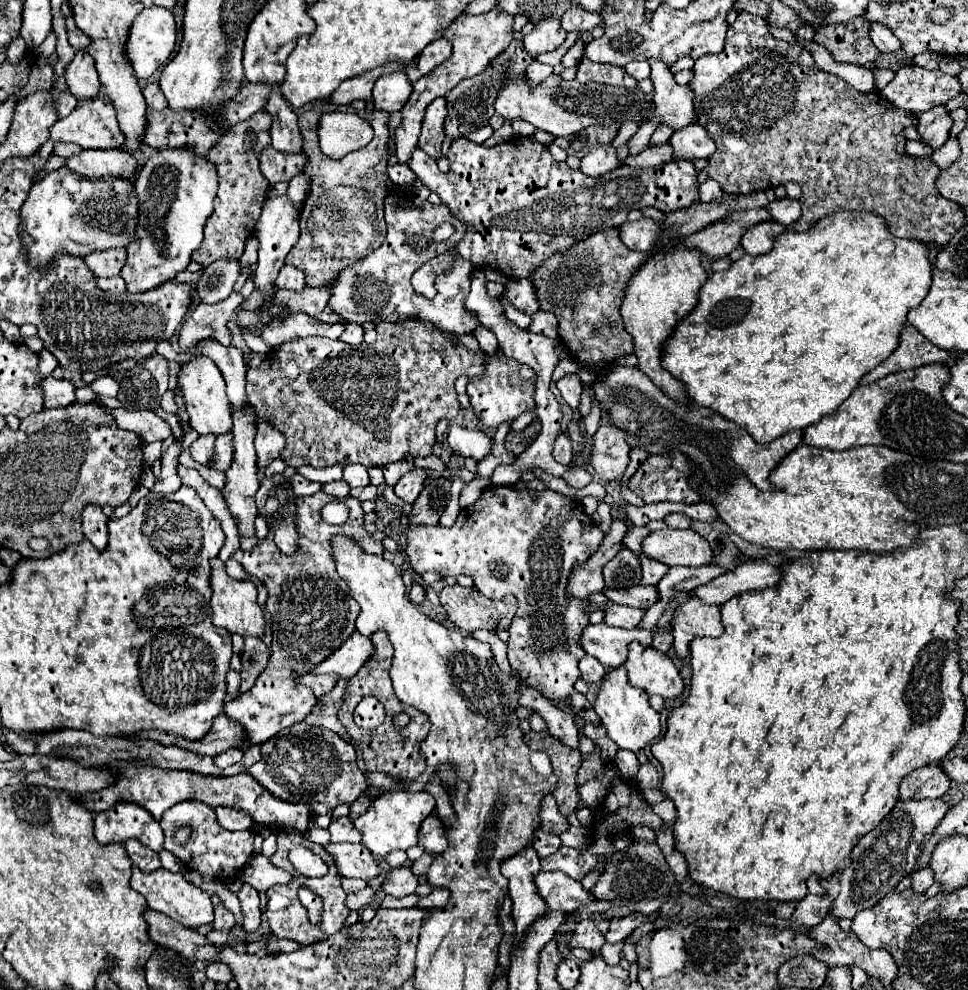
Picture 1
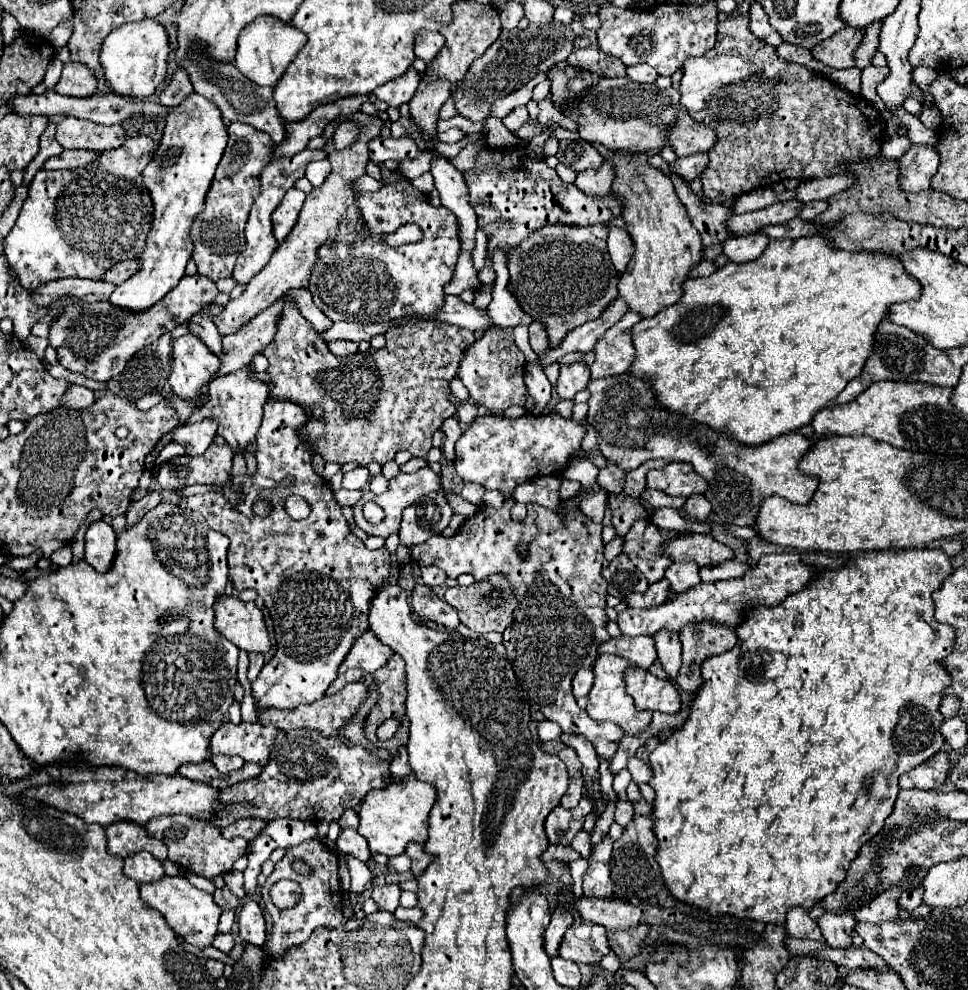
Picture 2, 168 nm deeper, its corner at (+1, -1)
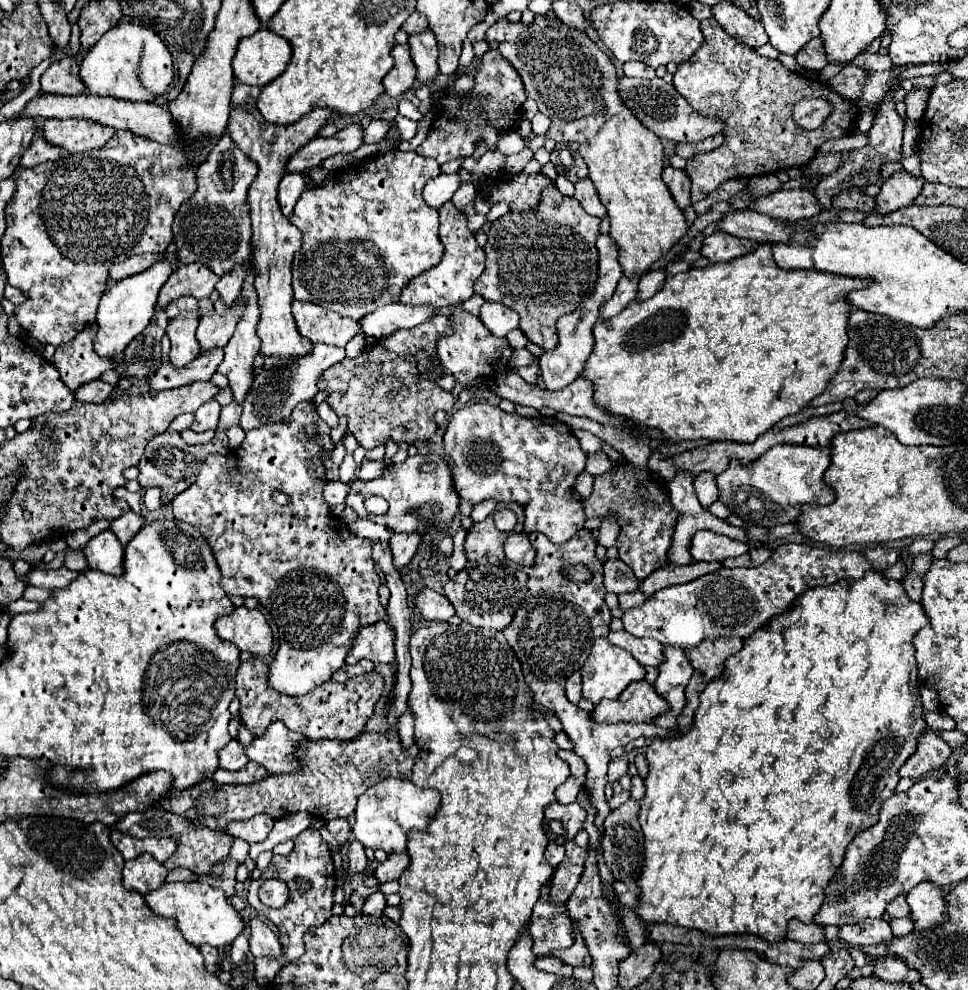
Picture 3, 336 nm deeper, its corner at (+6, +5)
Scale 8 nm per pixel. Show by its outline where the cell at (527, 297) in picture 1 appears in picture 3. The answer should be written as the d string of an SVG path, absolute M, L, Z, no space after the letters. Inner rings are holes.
M485 302L481 306L481 322L497 336L507 336L509 330L519 326L519 314L499 302Z

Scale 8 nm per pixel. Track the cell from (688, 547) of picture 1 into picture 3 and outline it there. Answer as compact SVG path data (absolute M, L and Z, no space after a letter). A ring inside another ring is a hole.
M699 530L691 544L691 556L695 562L723 562L725 558L743 556L749 550L749 544L731 540L723 534L711 530Z

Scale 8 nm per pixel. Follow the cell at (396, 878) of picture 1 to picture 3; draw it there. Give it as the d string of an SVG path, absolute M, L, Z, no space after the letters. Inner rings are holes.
M377 890L377 892L373 892L373 894L367 896L367 900L363 904L363 912L371 914L371 916L381 916L383 910L385 910L385 906L387 906L385 894L381 890Z

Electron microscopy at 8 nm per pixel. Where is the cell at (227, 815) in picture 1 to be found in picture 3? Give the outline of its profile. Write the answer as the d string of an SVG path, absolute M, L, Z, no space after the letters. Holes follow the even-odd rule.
M259 814L249 820L243 820L243 822L229 822L227 832L235 838L241 838L241 840L253 844L253 842L265 840L271 828L273 828L273 820L265 814Z

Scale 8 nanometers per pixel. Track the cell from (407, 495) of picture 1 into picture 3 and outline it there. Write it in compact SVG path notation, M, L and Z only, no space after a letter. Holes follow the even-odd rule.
M417 454L413 458L407 458L401 464L389 464L383 470L383 474L379 478L375 478L375 480L369 480L369 482L355 480L355 482L351 482L351 492L345 498L345 506L353 508L359 514L359 518L369 518L369 520L373 520L377 524L383 524L391 532L413 532L413 530L417 530L417 532L425 534L433 526L439 526L439 528L451 526L449 522L453 520L453 514L459 508L459 496L453 490L453 480L451 480L451 474L449 474L449 464L441 456L437 456L437 454L429 454L429 458ZM427 462L433 462L437 468L433 472L423 472L421 466L427 464ZM367 496L381 496L381 498L385 498L389 502L389 510L383 516L371 516L363 508L363 502L365 502ZM425 502L435 502L435 504L441 506L441 512L437 514L437 518L433 518L429 522L421 522L417 516L413 516L409 512L411 508L423 506Z

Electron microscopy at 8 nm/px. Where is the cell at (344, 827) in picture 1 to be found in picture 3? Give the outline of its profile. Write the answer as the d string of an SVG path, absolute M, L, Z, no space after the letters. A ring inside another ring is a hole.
M351 840L347 846L347 860L351 872L363 872L367 866L367 858L363 852L363 844L359 840Z

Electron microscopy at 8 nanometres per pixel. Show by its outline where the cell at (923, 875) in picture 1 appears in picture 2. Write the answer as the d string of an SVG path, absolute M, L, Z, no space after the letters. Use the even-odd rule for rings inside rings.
M914 888L914 890L902 892L902 896L898 898L898 906L900 906L902 910L906 910L906 912L912 912L914 908L920 906L920 902L922 902L922 892L924 892L924 888Z

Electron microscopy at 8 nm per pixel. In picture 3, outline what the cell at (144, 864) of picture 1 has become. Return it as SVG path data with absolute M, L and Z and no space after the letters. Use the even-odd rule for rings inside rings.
M141 854L133 860L127 860L123 866L123 884L127 890L137 890L141 894L157 890L165 882L165 876L167 868L151 854Z

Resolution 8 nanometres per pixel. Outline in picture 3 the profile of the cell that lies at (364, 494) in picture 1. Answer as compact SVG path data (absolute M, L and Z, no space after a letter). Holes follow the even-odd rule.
M327 482L327 484L325 484L325 490L323 490L323 498L325 498L331 506L341 504L347 494L349 494L349 484L343 484L343 482Z

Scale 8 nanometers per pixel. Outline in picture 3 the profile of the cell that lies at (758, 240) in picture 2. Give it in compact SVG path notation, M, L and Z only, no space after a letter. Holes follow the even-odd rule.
M715 232L713 236L707 236L703 240L701 254L705 258L709 258L711 262L725 262L725 260L733 260L733 258L753 252L755 246L757 246L755 240L729 236L725 232Z

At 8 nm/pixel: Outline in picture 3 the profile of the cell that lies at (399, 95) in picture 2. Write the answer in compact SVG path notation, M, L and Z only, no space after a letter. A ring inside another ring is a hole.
M395 46L393 48L393 58L395 58L395 66L393 70L389 70L389 74L383 78L383 88L387 96L399 96L405 90L409 90L415 82L415 66L413 60L409 56L409 48L407 46Z

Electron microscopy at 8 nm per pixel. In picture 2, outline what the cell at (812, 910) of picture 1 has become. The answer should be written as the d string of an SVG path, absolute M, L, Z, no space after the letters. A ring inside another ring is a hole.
M792 908L786 916L786 932L792 938L808 938L808 940L822 940L822 932L818 924L802 910Z

